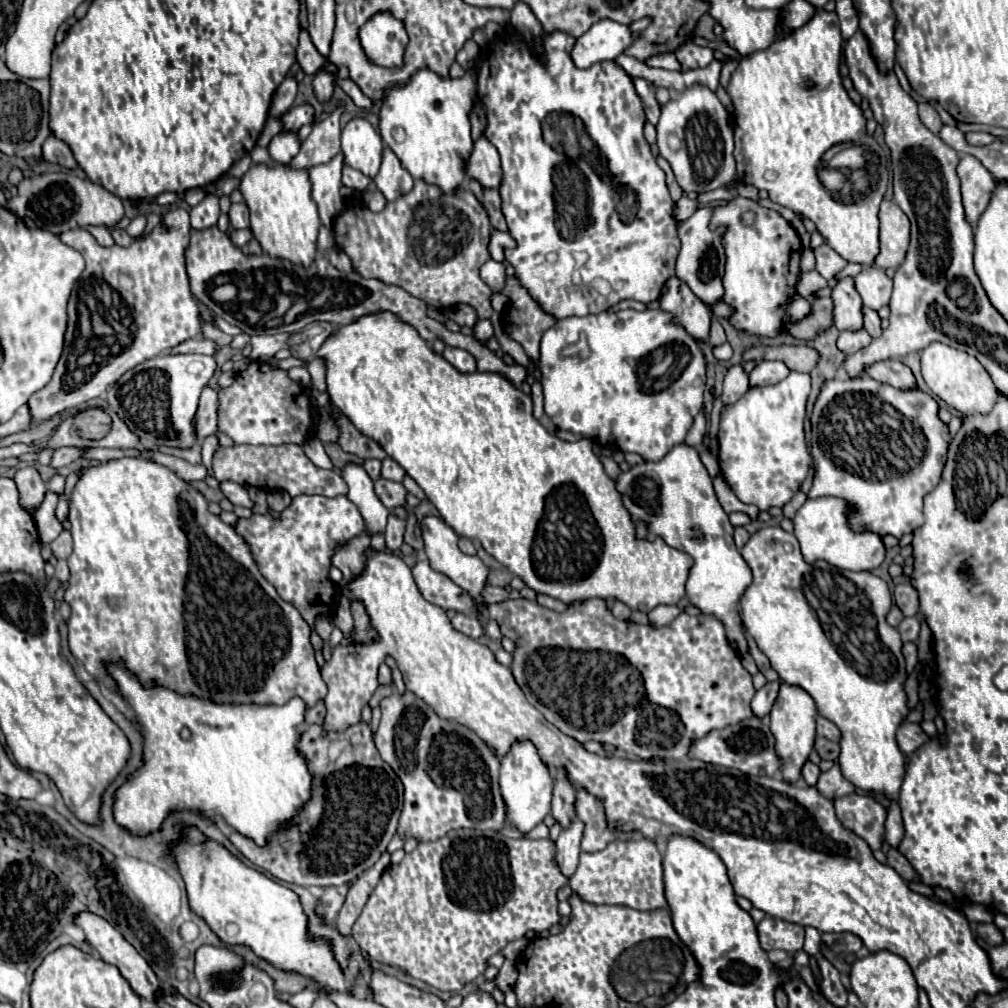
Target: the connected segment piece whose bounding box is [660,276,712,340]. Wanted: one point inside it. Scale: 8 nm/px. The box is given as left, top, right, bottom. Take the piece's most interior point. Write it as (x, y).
(677, 297)

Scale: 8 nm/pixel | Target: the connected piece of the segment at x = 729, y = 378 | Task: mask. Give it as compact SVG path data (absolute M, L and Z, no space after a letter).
M742 364L730 366L728 374L724 378L724 390L722 390L724 404L736 402L748 388L750 388L750 384L748 384L748 372L742 368Z

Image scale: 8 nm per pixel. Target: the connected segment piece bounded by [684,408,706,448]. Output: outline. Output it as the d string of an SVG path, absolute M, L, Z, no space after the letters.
M702 408L700 414L694 418L694 424L692 424L692 428L688 430L684 442L688 442L688 444L694 446L694 448L700 448L700 446L702 446L702 436L704 436L704 432L706 432L706 416L704 416L704 408Z

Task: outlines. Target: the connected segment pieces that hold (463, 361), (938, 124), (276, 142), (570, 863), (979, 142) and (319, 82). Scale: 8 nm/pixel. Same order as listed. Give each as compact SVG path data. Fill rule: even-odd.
M446 346L446 350L442 352L442 356L460 372L476 372L476 360L472 354L468 354L466 350L460 348L452 348Z
M920 102L920 104L918 104L918 110L920 110L920 120L924 122L924 126L926 126L930 132L938 134L940 128L942 128L942 120L940 120L936 108L934 108L930 102Z
M288 130L288 132L282 132L282 134L276 134L270 144L268 144L268 152L272 156L274 162L278 164L288 164L298 152L300 152L300 138L294 130Z
M574 818L562 830L562 834L556 840L556 862L560 862L560 868L564 870L564 874L572 876L572 872L578 866L582 834L584 834L584 822L580 822L580 820Z
M968 132L966 134L966 142L974 144L974 146L986 146L986 144L992 144L994 140L996 140L996 136L986 132Z
M320 70L316 76L314 76L314 92L318 96L318 100L322 102L328 102L330 96L332 96L332 84L334 84L334 76L326 70Z

